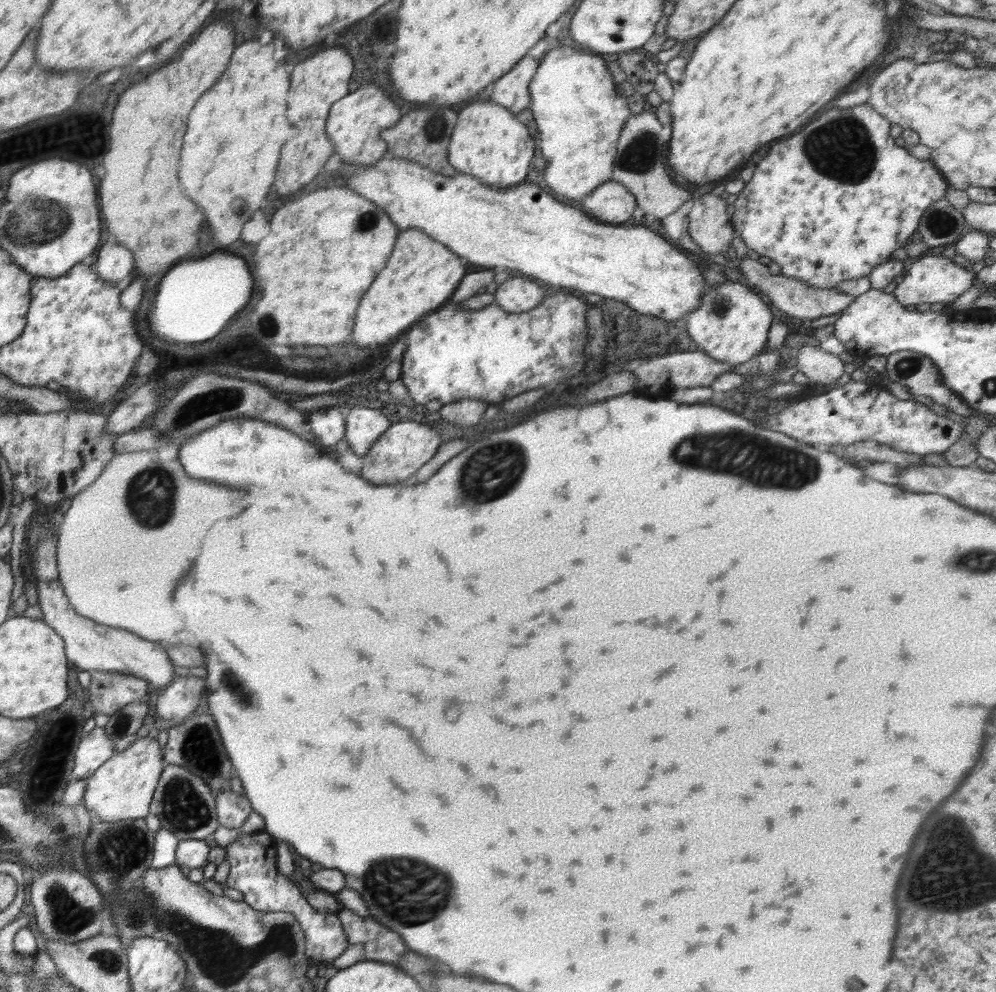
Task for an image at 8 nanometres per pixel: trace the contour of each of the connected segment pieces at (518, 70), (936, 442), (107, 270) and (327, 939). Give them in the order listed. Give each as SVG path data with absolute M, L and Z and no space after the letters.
M524 56L518 64L515 64L510 72L507 72L494 81L494 89L490 101L494 101L510 112L522 112L530 106L531 98L529 93L529 82L535 75L538 68L538 60L532 56Z
M851 379L843 386L807 400L798 399L764 420L769 429L787 434L813 446L848 446L860 441L876 441L894 450L926 455L943 453L961 437L962 425L939 416L914 399L899 400L885 385Z
M107 242L98 252L93 268L103 281L120 282L134 267L134 257L128 248L118 243Z
M265 830L242 833L233 843L224 845L224 858L228 860L229 873L226 886L240 890L244 902L260 912L290 912L300 923L306 946L306 957L313 964L331 965L346 950L348 944L343 923L334 912L312 908L307 898L300 893L286 875L278 872L276 864L276 842Z

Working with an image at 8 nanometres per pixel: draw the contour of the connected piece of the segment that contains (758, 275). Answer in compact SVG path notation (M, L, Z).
M731 253L727 259L738 260L737 269L742 272L747 285L755 286L758 292L762 292L768 296L769 300L773 302L782 312L786 312L789 316L800 318L807 321L815 320L822 316L830 316L838 312L842 312L849 304L854 302L855 297L850 294L839 293L833 288L816 288L805 284L803 280L796 280L789 276L772 275L768 266L759 263L752 258L738 258Z

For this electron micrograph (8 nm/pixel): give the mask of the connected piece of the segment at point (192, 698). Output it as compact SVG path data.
M197 676L177 677L175 682L166 686L157 699L158 719L181 723L191 717L200 704L204 704L205 679Z

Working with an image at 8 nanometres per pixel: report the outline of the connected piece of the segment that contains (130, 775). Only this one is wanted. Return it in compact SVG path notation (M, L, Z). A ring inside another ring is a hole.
M140 737L89 776L82 804L93 817L104 822L116 823L122 822L122 818L144 818L150 812L148 806L152 802L164 765L164 753L158 739Z

